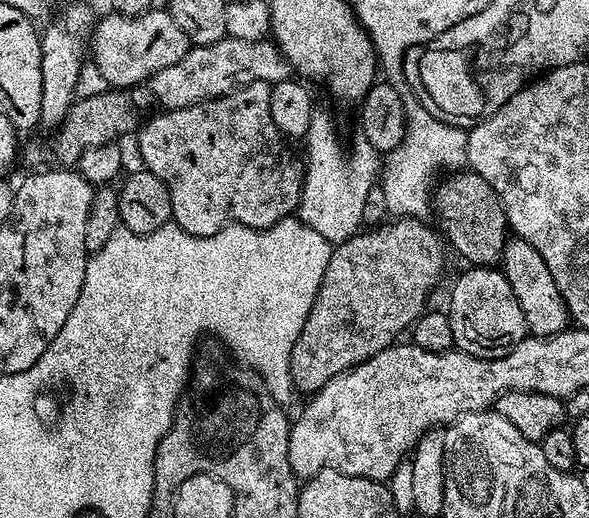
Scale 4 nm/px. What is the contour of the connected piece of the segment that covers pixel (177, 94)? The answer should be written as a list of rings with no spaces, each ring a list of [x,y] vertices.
[[[225,37],[219,42],[210,46],[190,47],[189,52],[175,63],[164,70],[159,70],[146,81],[145,90],[161,104],[162,109],[173,111],[175,109],[186,108],[189,105],[197,104],[199,101],[225,96],[229,92],[238,90],[245,84],[253,81],[267,81],[271,86],[280,81],[288,80],[292,77],[293,71],[286,58],[270,39],[259,42],[245,42],[242,39],[231,39]]]

